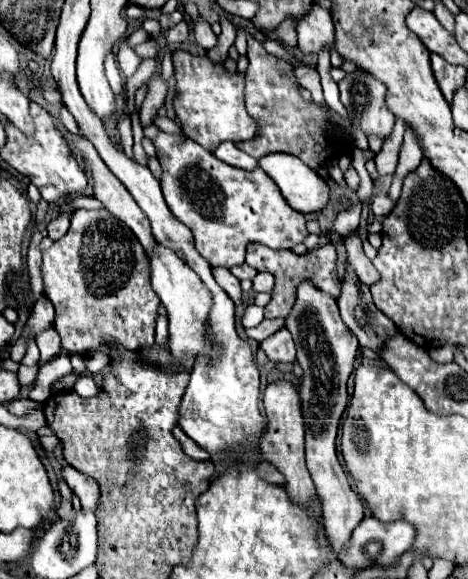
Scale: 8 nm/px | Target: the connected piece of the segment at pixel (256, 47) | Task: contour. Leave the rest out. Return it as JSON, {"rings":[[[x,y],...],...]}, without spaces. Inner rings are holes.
{"rings":[[[248,37],[248,69],[246,69],[246,109],[258,123],[258,133],[254,139],[238,143],[242,151],[260,159],[270,153],[290,153],[302,159],[310,169],[326,167],[334,157],[338,159],[346,151],[344,133],[332,123],[326,105],[316,105],[306,101],[300,93],[300,83],[294,75],[294,67],[288,61],[282,61],[270,55],[264,45],[254,37]],[[308,123],[316,123],[322,131],[324,145],[320,145],[308,131]]]}

